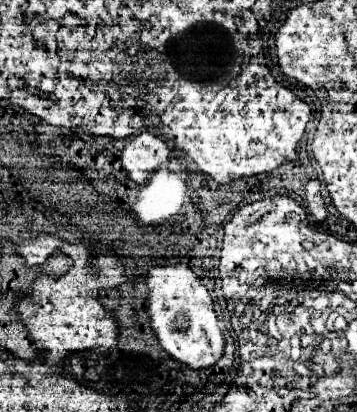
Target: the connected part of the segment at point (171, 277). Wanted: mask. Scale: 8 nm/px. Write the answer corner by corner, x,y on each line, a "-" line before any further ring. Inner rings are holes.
186,264
154,266
148,270
146,284
150,290
148,312
152,328
162,348
192,370
212,368
224,356
224,336
218,328
214,302
200,278

